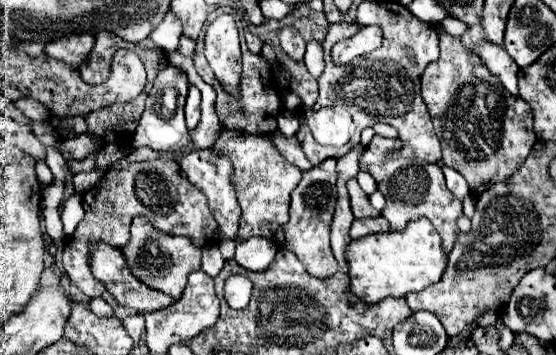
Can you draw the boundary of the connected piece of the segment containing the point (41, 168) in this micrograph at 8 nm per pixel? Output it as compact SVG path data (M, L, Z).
M39 160L39 162L35 164L35 174L37 174L37 178L39 178L41 184L51 184L51 180L53 180L49 166L47 166L43 160Z

